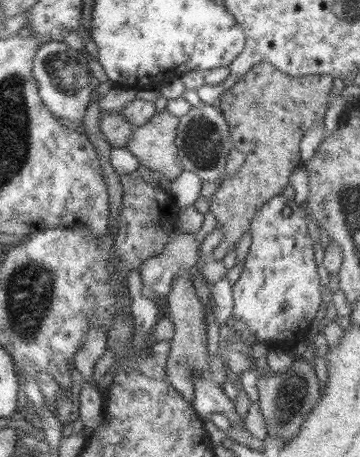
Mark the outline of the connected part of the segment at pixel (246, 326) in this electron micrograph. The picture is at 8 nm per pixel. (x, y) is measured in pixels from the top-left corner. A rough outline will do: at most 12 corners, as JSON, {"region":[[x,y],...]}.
{"region":[[273,196],[250,224],[233,325],[272,350],[326,301],[307,211]]}

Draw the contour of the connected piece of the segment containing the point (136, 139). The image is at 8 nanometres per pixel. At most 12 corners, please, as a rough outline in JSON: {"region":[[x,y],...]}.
{"region":[[157,112],[125,146],[170,181],[183,171],[175,145],[179,118]]}

